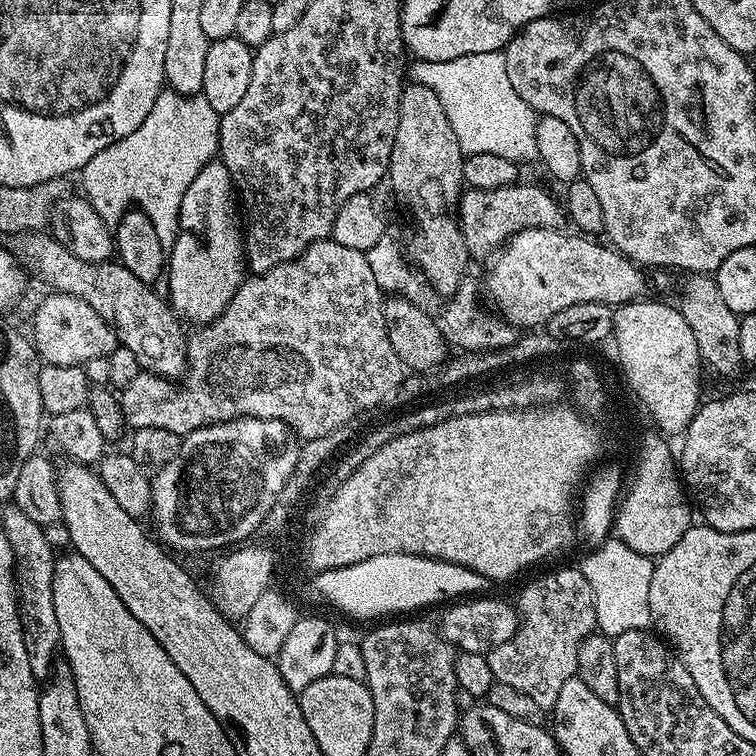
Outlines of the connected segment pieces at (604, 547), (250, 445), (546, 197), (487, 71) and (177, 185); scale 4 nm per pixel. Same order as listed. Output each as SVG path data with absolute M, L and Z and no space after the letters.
M609 538L587 553L579 570L590 582L596 607L596 627L599 635L614 638L626 630L648 630L654 621L650 614L650 578L654 567L651 556L632 550L619 538Z
M243 416L189 432L181 439L176 457L151 477L150 520L156 523L155 535L169 549L181 548L184 552L204 552L207 548L220 548L223 544L236 546L247 541L244 539L267 516L269 519L282 486L286 486L286 478L290 478L290 470L294 470L298 448L295 443L292 445L291 439L290 429L282 422L253 416Z
M523 182L502 186L498 190L468 188L461 195L458 205L460 233L473 261L482 259L484 252L491 253L499 249L524 228L560 228L565 220L559 199L556 201L546 189L539 188L536 184Z
M503 51L466 54L450 62L413 59L410 76L415 83L434 90L438 102L442 102L442 110L446 110L446 118L450 118L450 130L454 130L458 146L467 155L498 154L517 162L537 159L538 116L532 107L518 98L518 90L510 86Z
M171 90L161 92L154 102L154 110L146 114L146 122L142 122L134 134L126 134L126 138L106 146L106 150L98 150L98 154L94 154L94 158L90 158L90 162L80 169L78 179L84 187L83 195L90 206L98 210L98 218L115 226L120 223L122 214L135 205L147 214L150 222L154 222L154 231L160 241L170 246L180 225L180 207L186 186L190 186L190 182L198 178L198 170L202 170L202 166L206 166L217 155L220 147L220 117L221 113L216 112L202 94L180 96Z

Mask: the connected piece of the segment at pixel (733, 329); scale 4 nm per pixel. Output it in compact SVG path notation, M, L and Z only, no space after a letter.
M693 273L682 288L682 296L678 299L678 307L690 330L697 339L701 361L717 372L720 376L732 376L742 368L744 359L742 350L738 350L738 326L740 317L722 299L722 290L718 290L715 279L705 273Z

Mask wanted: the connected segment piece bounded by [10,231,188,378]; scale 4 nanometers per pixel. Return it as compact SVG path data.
M47 231L22 232L12 236L10 251L31 275L33 272L45 284L45 289L82 298L86 306L90 306L97 314L102 314L106 323L115 330L117 341L122 347L126 350L134 350L134 358L138 358L143 371L153 372L156 376L165 378L183 377L184 369L188 367L188 342L183 328L185 325L181 317L172 311L172 306L167 299L161 293L159 296L155 292L157 289L153 285L134 278L134 274L130 274L130 270L126 270L126 266L119 262L103 264L82 262L82 258L70 254L70 250L66 250L66 246L59 244Z

